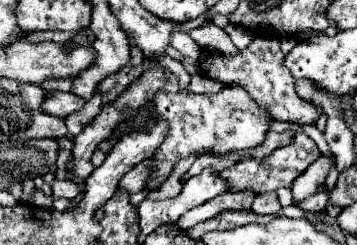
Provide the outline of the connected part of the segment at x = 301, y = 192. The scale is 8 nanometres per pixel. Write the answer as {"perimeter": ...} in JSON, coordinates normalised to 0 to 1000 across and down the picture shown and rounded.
{"perimeter":[[[899,637],[894,653],[882,653],[882,669],[871,669],[838,727],[826,727],[821,759],[815,759],[815,784],[821,784],[821,833],[838,833],[849,824],[854,808],[866,808],[871,792],[882,792],[888,776],[899,767],[916,767],[910,759],[910,735],[916,735],[916,710],[933,678],[933,645],[927,637]]]}

